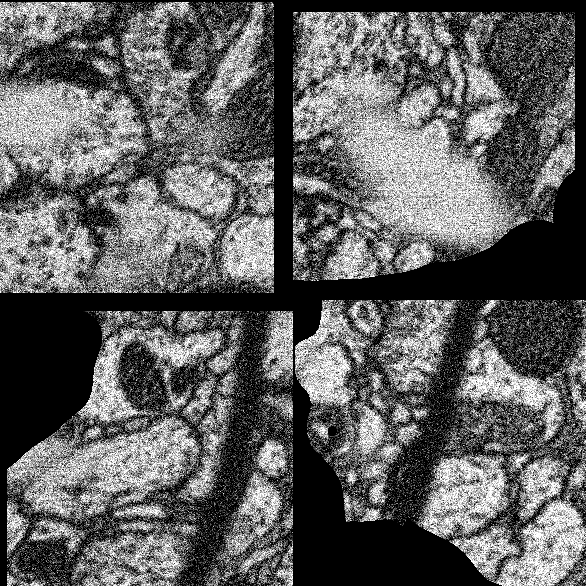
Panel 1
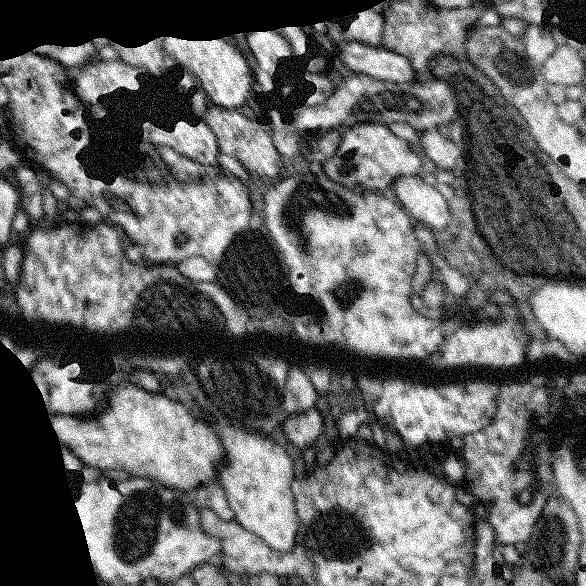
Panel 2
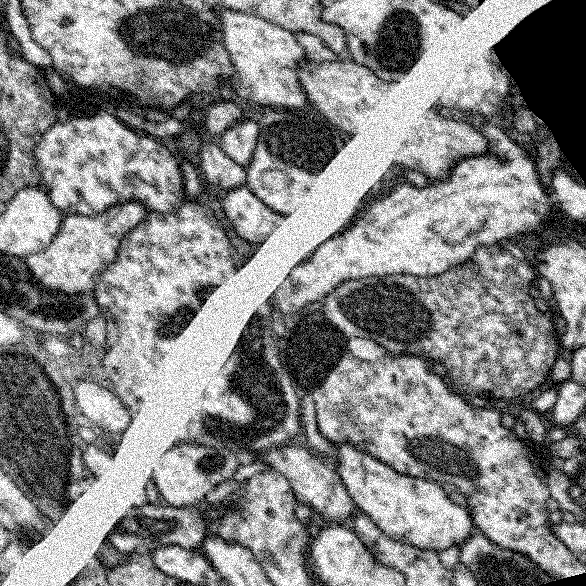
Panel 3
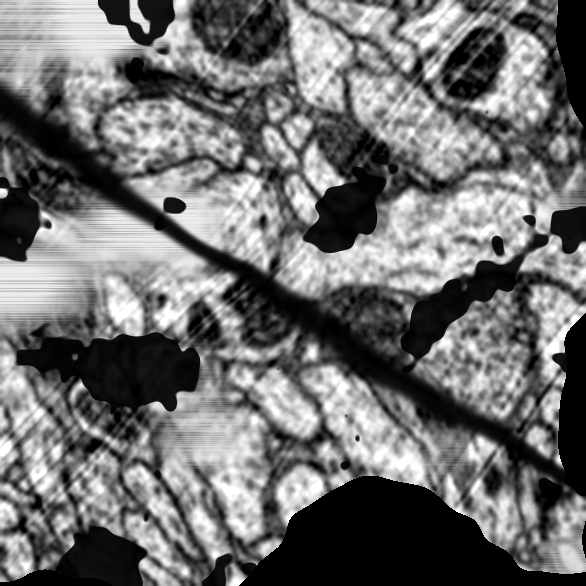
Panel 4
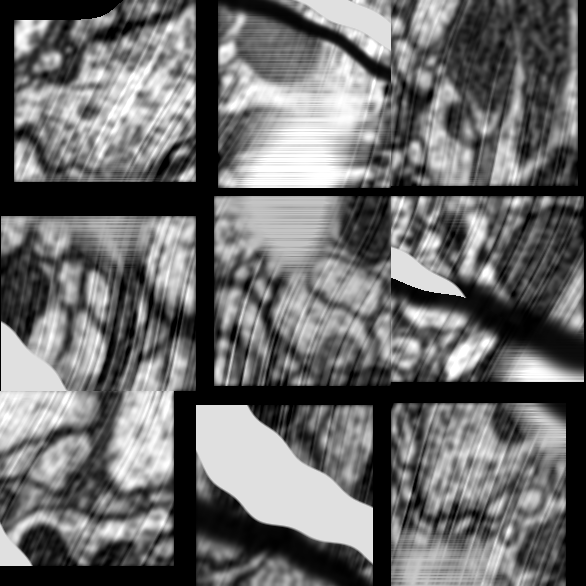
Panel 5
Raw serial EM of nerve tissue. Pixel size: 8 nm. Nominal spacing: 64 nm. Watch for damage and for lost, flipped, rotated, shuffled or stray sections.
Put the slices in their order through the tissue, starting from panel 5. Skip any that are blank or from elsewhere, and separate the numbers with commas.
5, 1, 2, 3, 4

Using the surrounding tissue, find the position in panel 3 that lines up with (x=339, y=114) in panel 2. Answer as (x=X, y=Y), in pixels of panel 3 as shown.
(x=209, y=511)

